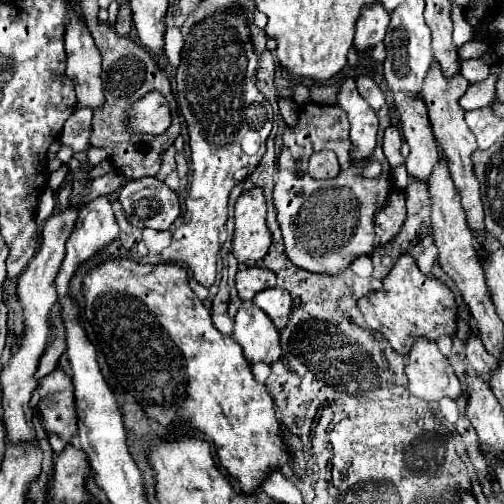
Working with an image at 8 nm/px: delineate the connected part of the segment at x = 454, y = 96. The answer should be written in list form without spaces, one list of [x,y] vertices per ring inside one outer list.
[[[434,62],[430,66],[426,78],[424,78],[424,84],[422,84],[422,100],[428,106],[428,116],[430,116],[430,124],[432,124],[436,142],[442,148],[442,152],[446,154],[452,180],[456,184],[456,190],[462,198],[462,206],[464,206],[466,216],[468,216],[468,226],[476,232],[484,232],[484,210],[482,210],[482,202],[480,202],[480,184],[474,176],[472,160],[470,160],[470,154],[478,146],[476,146],[474,134],[470,132],[470,128],[464,122],[464,110],[460,106],[460,98],[464,96],[468,84],[470,82],[462,74],[454,74],[452,78],[446,78],[444,72],[440,70],[440,64]]]

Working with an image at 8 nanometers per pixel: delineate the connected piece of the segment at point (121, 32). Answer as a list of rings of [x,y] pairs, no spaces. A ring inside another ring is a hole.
[[[124,2],[118,10],[118,18],[114,22],[114,30],[118,32],[118,36],[128,36],[132,32],[132,12],[130,12],[130,4]]]

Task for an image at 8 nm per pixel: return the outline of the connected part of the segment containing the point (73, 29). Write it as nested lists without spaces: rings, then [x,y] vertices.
[[[72,18],[66,26],[66,76],[76,86],[76,107],[102,106],[102,80],[100,80],[100,52],[94,46],[92,34],[80,18]]]

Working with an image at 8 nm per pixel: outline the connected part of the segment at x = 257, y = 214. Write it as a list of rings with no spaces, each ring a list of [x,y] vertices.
[[[250,188],[236,200],[236,230],[232,238],[232,254],[242,266],[258,266],[266,256],[272,234],[266,226],[266,202],[262,188]]]

